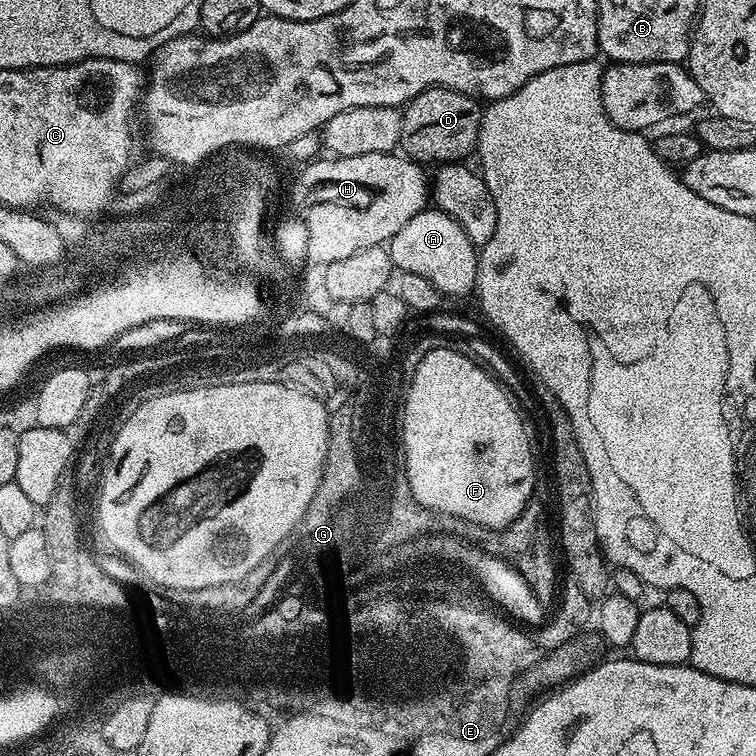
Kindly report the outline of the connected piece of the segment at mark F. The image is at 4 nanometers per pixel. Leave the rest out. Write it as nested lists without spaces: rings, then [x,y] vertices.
[[[446,348],[431,350],[418,363],[417,372],[412,377],[412,384],[409,385],[407,396],[404,400],[404,419],[407,423],[407,452],[409,458],[409,476],[412,479],[412,486],[415,488],[416,496],[425,504],[432,504],[435,507],[448,508],[448,511],[459,512],[464,516],[473,516],[473,519],[487,521],[488,524],[504,524],[504,521],[512,519],[512,516],[519,518],[523,508],[533,499],[532,487],[536,484],[536,460],[532,457],[532,444],[528,441],[529,429],[523,422],[517,420],[515,412],[508,407],[504,396],[489,383],[484,376],[477,372],[476,368],[468,364],[467,360],[461,360],[454,355],[453,351]]]

